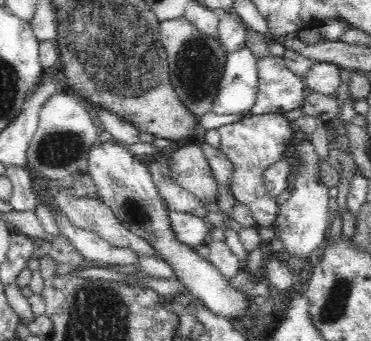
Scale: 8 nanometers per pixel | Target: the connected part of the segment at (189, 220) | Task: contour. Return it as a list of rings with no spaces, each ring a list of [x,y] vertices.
[[[170,212],[171,233],[178,243],[197,247],[209,240],[212,225],[206,218],[197,215]]]

